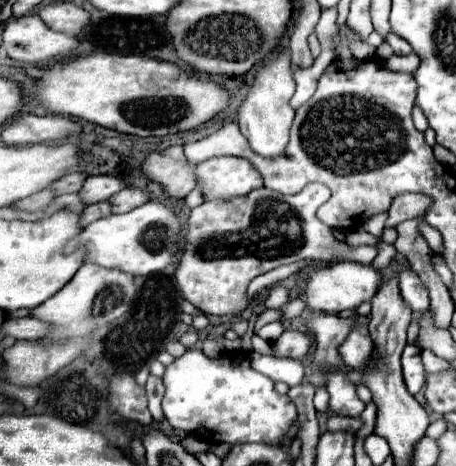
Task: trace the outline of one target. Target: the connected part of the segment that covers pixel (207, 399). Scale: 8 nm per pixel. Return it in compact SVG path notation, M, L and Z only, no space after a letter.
M186 350L184 356L176 358L170 366L166 366L164 372L164 386L166 394L162 400L162 410L166 420L174 430L182 430L186 434L194 434L206 442L212 444L244 444L244 442L260 442L260 444L272 444L282 446L282 440L286 438L290 426L296 420L296 406L288 396L282 396L274 390L274 382L256 372L250 366L250 358L246 352L228 352L220 358L208 358L202 350Z

